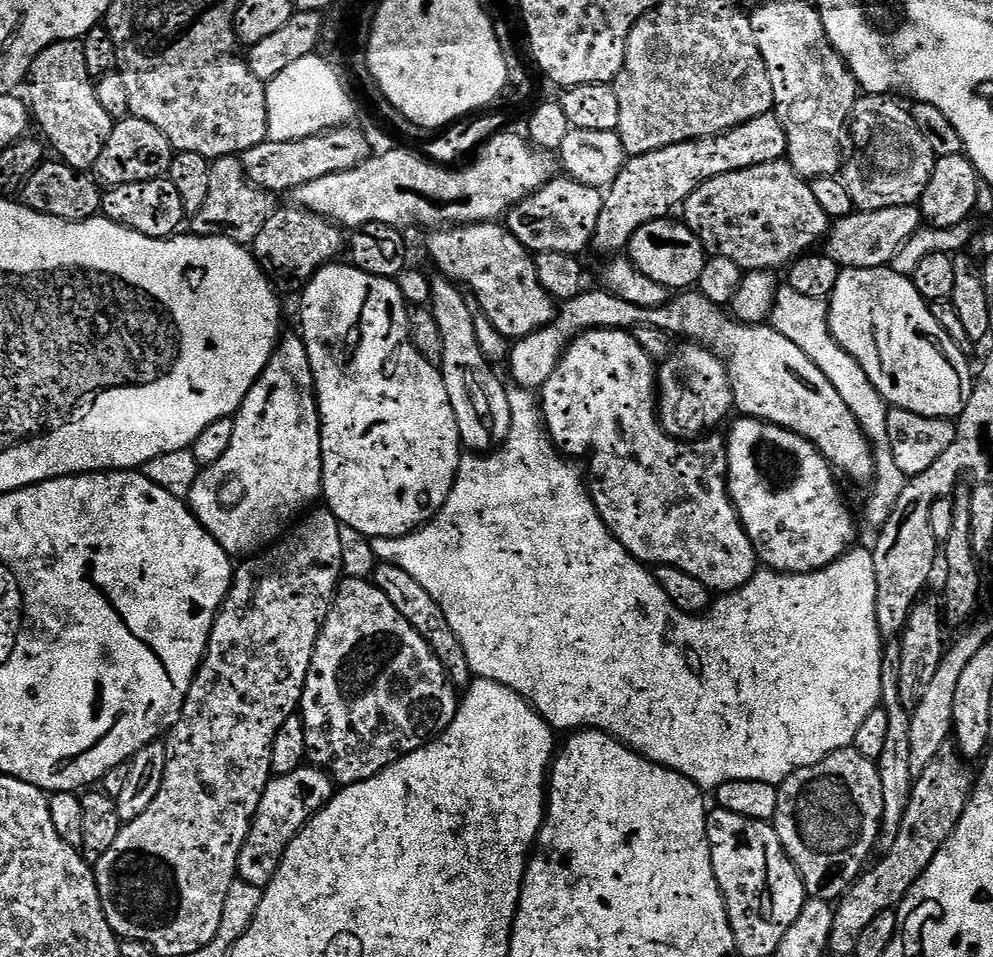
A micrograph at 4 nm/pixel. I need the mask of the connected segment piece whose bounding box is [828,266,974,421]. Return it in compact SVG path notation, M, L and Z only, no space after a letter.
M891 266L882 268L846 268L840 273L828 304L828 327L832 335L844 338L851 328L872 328L876 339L876 360L880 363L878 387L889 405L905 408L935 420L955 421L966 410L974 387L974 375L968 365L969 353L951 340L946 330L930 312L929 301L916 289L909 277L898 274Z

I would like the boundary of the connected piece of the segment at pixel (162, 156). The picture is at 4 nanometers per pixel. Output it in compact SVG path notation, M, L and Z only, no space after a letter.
M133 116L126 118L113 125L110 138L107 139L106 146L102 148L102 153L92 169L93 180L104 190L132 182L163 179L176 155L169 139L156 126Z

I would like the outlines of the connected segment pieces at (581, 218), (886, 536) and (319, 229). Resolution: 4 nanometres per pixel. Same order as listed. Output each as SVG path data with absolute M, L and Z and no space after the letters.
M571 178L560 179L549 180L533 196L515 204L506 214L506 227L533 254L556 251L558 254L579 257L580 251L592 243L592 235L602 214L605 193Z
M924 492L920 500L904 500L904 504L896 504L871 549L876 579L876 617L878 630L884 638L896 638L903 632L912 605L917 603L932 567L938 564L938 542L934 530L930 530L928 496L932 496L932 492Z
M299 206L284 208L269 215L267 222L259 231L258 238L250 246L257 264L264 275L277 289L303 289L320 267L337 259L340 252L347 249L347 233L339 225L321 216L306 211Z

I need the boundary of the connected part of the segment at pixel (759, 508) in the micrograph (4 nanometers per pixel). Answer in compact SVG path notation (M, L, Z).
M755 416L739 419L733 419L732 429L726 432L728 497L736 508L744 533L752 543L757 561L765 569L785 574L816 572L830 567L858 540L856 520L836 489L837 473L833 465L808 437L791 432L783 423L757 420Z

